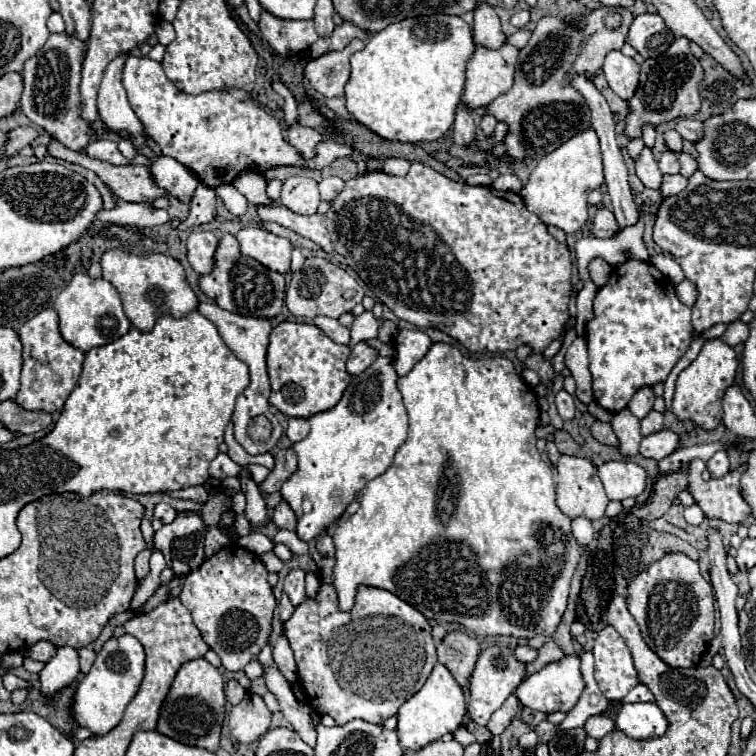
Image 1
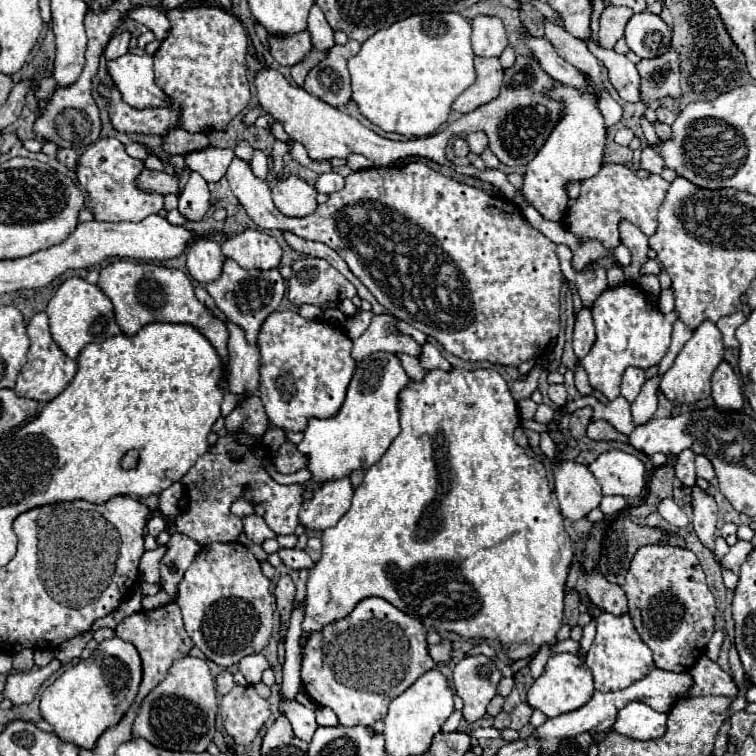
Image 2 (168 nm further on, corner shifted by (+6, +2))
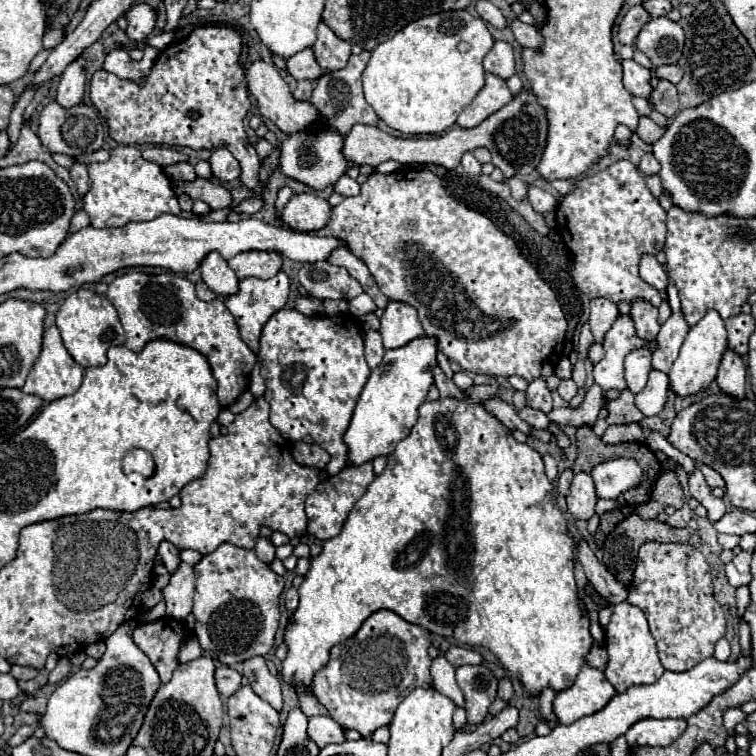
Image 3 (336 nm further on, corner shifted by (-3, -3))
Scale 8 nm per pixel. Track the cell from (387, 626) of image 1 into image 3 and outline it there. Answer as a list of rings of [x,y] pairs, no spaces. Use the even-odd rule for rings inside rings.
[[[386,609],[376,611],[362,623],[362,627],[354,637],[332,647],[328,665],[314,675],[312,693],[326,707],[330,717],[338,721],[344,729],[356,729],[358,733],[362,733],[362,737],[370,737],[378,727],[384,727],[392,721],[396,707],[412,689],[432,685],[430,677],[432,659],[428,657],[428,647],[430,647],[430,633],[424,627],[408,623],[392,611]]]

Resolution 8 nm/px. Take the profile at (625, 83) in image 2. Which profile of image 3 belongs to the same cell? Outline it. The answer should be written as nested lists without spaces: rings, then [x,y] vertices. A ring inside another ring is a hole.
[[[622,61],[624,67],[624,87],[638,97],[648,97],[652,93],[650,69],[638,65],[636,61]]]

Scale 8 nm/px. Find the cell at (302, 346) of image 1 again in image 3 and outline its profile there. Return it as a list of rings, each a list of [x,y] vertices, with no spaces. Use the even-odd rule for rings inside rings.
[[[280,309],[262,329],[258,359],[266,381],[264,399],[270,403],[270,423],[288,441],[300,441],[310,435],[332,457],[325,467],[326,474],[334,476],[342,471],[348,459],[348,447],[342,437],[370,375],[358,319],[348,313],[306,317],[296,309]]]

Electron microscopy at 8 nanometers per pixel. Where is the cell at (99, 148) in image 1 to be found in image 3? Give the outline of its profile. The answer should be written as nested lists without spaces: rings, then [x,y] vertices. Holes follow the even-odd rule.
[[[132,145],[114,147],[106,163],[88,163],[88,175],[90,191],[84,195],[84,211],[90,215],[92,227],[122,227],[130,221],[156,219],[162,213],[182,213],[164,169],[158,163],[146,161]]]

